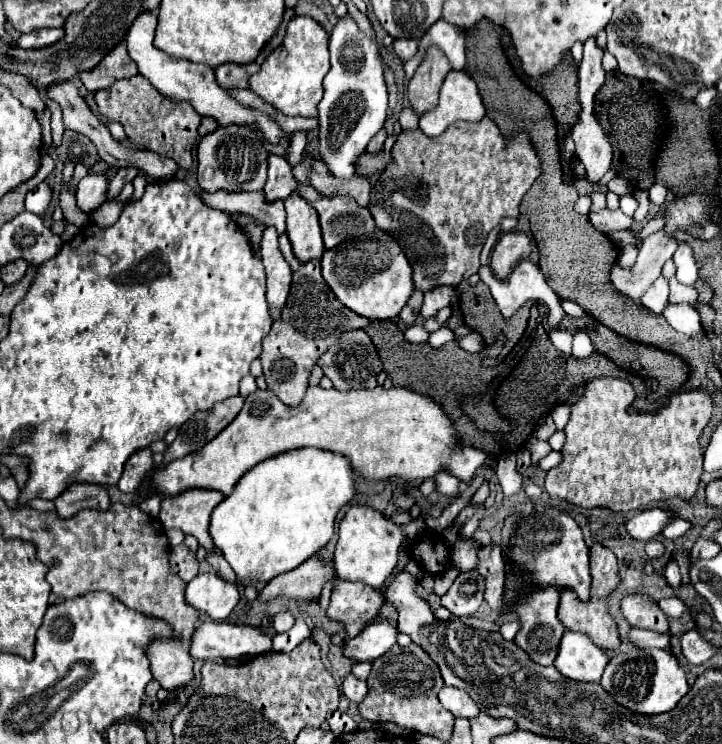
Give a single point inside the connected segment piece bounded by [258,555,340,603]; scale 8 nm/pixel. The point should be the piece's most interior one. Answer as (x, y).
(305, 583)

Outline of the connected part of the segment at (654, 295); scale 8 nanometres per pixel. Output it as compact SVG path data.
M658 277L658 279L650 285L650 289L644 293L642 305L648 307L652 313L662 315L664 305L668 305L668 295L670 295L670 291L668 291L668 281L666 281L664 277Z

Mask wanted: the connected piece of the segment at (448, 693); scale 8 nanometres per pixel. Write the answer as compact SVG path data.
M444 685L438 693L438 699L442 703L444 709L448 709L454 717L466 717L466 719L472 719L480 713L478 705L468 697L468 693L464 693L462 689L456 689L456 687L448 687Z

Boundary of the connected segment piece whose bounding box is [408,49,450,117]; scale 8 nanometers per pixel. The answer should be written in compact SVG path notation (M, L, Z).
M432 49L432 53L428 53L426 61L416 69L414 77L408 83L408 97L414 115L422 117L436 107L438 93L448 71L450 65L446 57L438 49Z

